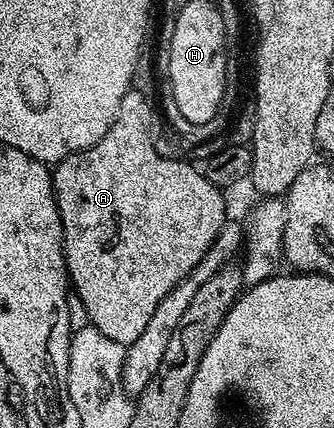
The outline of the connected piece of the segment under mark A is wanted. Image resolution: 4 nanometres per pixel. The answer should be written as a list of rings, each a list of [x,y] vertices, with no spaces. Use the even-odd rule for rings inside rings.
[[[137,90],[126,92],[118,107],[118,117],[112,122],[108,134],[104,134],[104,138],[100,138],[96,146],[88,146],[88,150],[80,150],[53,165],[52,168],[54,197],[58,203],[58,213],[62,223],[62,248],[66,252],[66,274],[72,285],[72,291],[80,294],[80,302],[84,302],[84,310],[88,310],[88,318],[93,328],[100,330],[100,334],[108,334],[112,342],[120,342],[127,346],[136,342],[140,334],[144,334],[144,326],[148,326],[148,318],[152,318],[152,310],[156,310],[159,302],[190,274],[196,262],[200,262],[200,258],[208,254],[212,242],[216,242],[216,234],[220,234],[220,230],[228,222],[226,200],[222,197],[225,196],[223,189],[208,182],[194,164],[192,166],[182,160],[169,160],[154,149],[154,140],[150,137],[150,123],[154,120],[154,110],[156,114],[155,105],[153,106],[146,101],[144,93]]]

